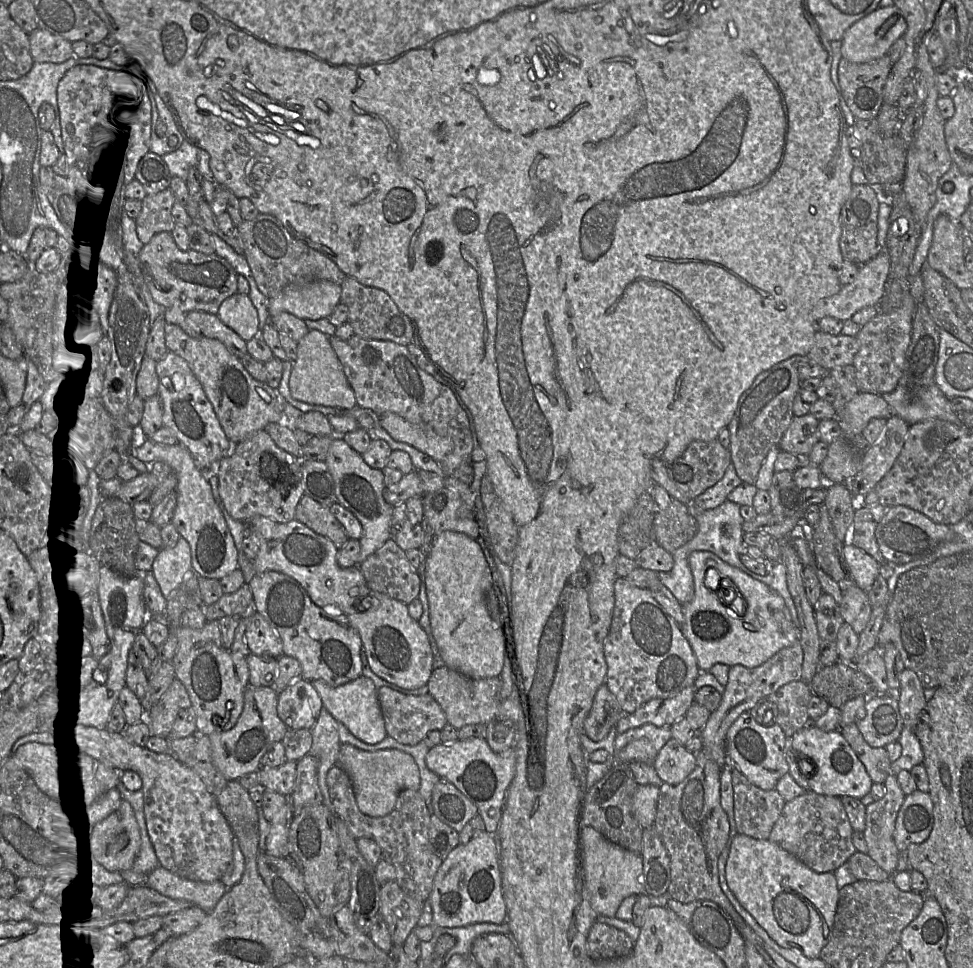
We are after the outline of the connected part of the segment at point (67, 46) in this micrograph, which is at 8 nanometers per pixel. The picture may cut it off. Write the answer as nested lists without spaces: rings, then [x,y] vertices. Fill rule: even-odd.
[[[37,28],[29,36],[34,62],[59,64],[74,56],[72,43],[48,31]]]

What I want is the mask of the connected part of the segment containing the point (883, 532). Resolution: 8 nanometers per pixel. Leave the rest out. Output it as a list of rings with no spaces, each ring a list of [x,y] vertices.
[[[907,506],[889,507],[877,524],[875,538],[884,559],[891,565],[905,564],[934,553],[937,547],[956,537],[950,526],[932,521],[926,515]]]

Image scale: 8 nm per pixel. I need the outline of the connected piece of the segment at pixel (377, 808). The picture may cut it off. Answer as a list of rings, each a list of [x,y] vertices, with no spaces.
[[[341,744],[338,765],[351,779],[359,810],[369,817],[383,817],[393,811],[401,791],[418,791],[419,768],[414,758],[397,749],[365,751],[350,744]]]

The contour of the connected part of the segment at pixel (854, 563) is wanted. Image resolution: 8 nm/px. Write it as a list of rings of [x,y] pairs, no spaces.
[[[846,542],[843,555],[854,583],[864,591],[868,591],[877,576],[882,573],[882,565],[864,550]]]

